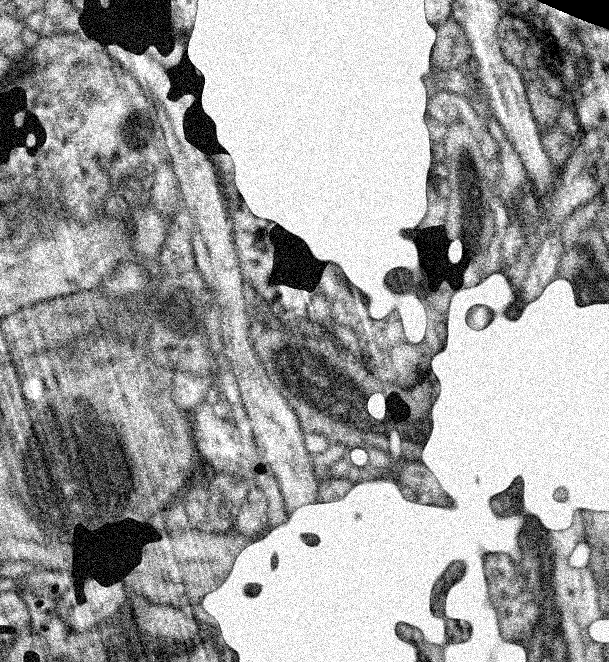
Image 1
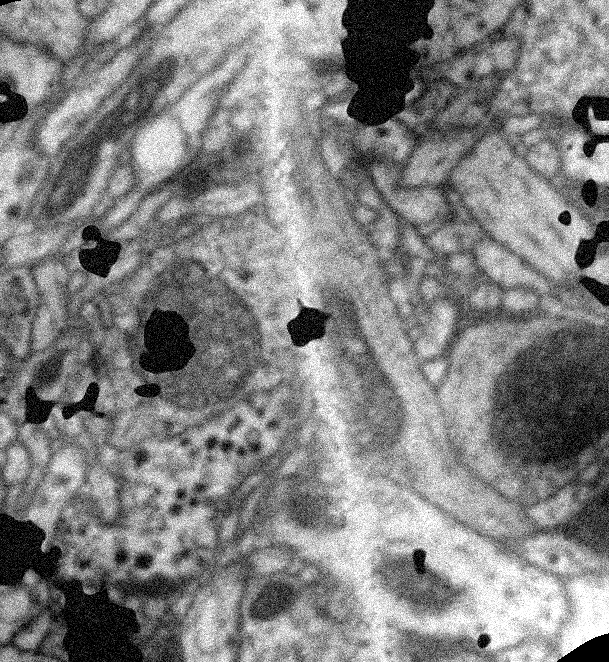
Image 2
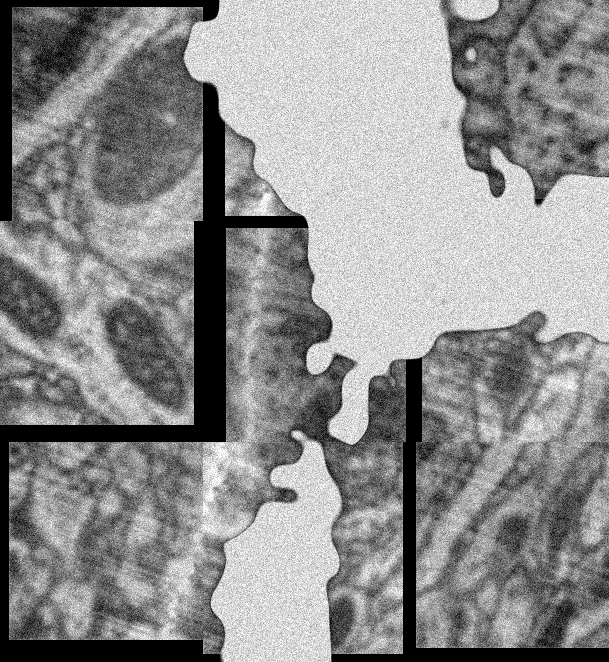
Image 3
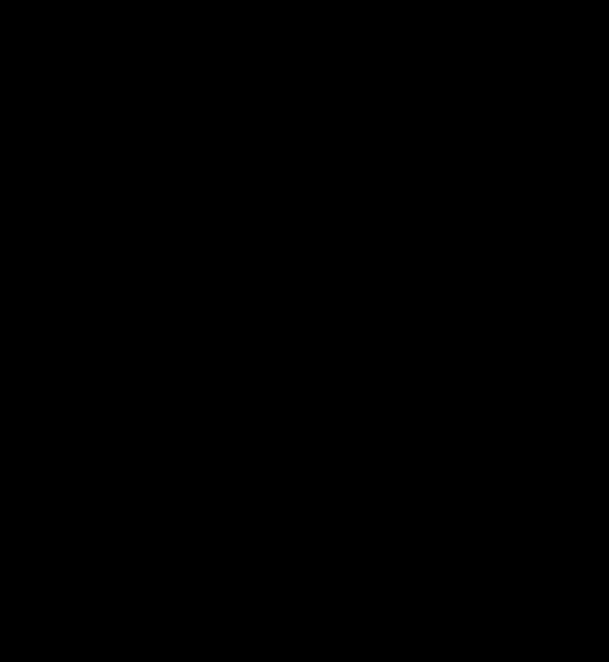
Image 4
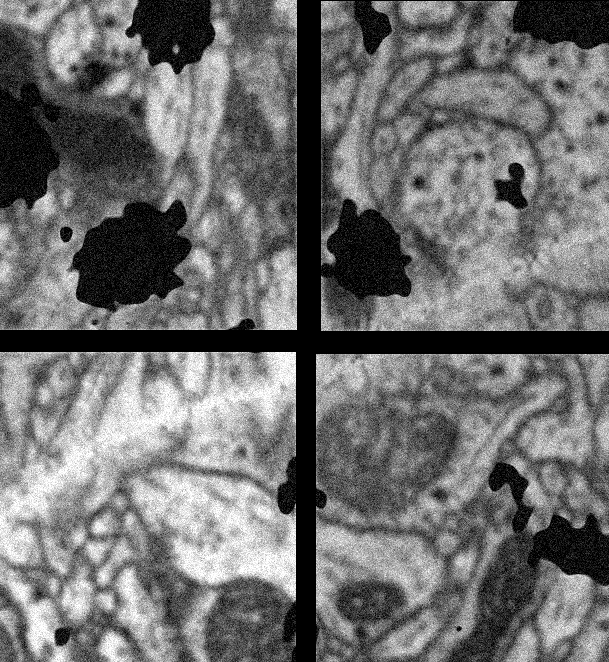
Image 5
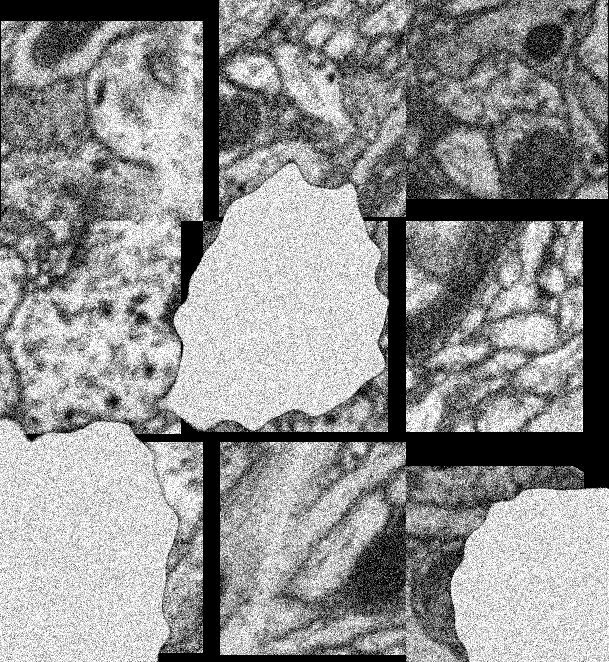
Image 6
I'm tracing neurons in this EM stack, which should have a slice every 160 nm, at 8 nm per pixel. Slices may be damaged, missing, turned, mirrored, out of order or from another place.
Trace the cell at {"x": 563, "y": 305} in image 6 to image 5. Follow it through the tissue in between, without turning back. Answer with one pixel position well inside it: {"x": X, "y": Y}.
{"x": 17, "y": 545}

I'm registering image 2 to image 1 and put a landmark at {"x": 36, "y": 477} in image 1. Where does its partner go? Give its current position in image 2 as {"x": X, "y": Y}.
{"x": 594, "y": 412}

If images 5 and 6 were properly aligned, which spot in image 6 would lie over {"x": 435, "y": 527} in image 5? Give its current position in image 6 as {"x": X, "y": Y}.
{"x": 89, "y": 128}

